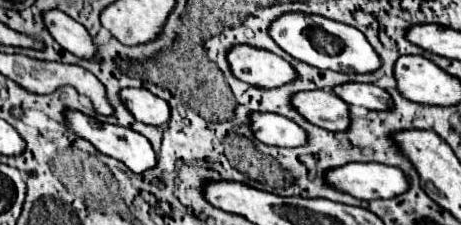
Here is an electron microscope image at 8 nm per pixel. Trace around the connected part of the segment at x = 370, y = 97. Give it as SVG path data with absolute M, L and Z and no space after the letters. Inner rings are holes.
M345 82L345 86L335 86L333 92L349 106L363 106L369 110L391 108L391 98L383 88L359 82Z

